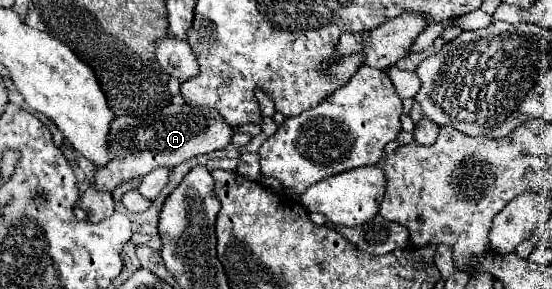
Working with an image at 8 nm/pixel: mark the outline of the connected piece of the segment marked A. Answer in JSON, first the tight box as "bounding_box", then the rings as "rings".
{"bounding_box":[93,105,233,193],"rings":[[[167,105],[155,115],[115,117],[107,135],[107,149],[113,153],[113,159],[103,167],[95,167],[93,189],[99,193],[111,193],[121,183],[147,175],[157,167],[173,169],[195,155],[227,147],[231,135],[233,127],[227,127],[215,111],[203,111],[201,107]]]}

